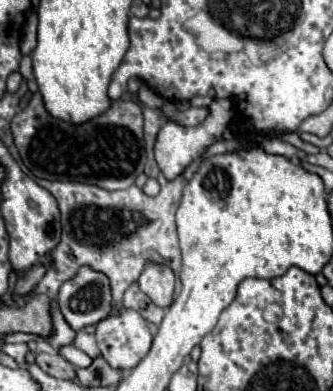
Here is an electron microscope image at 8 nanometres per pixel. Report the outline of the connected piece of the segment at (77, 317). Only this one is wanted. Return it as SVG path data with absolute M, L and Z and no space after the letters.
M81 267L75 279L61 285L57 305L75 331L99 323L99 319L105 319L113 311L107 277L89 267Z

